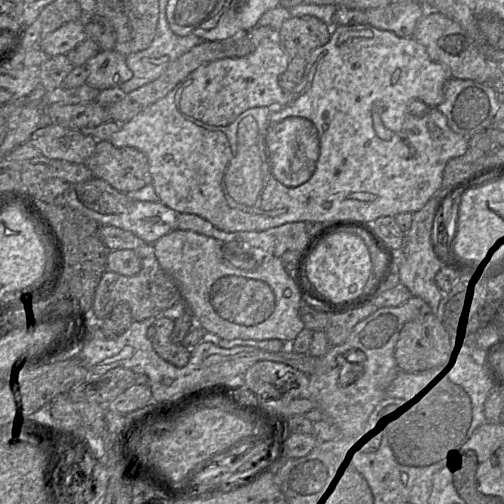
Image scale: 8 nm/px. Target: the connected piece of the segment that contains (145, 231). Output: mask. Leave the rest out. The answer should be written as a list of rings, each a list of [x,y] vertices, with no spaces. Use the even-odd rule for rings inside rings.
[[[74,185],[74,187],[71,187],[69,189],[69,193],[67,194],[67,204],[57,206],[70,206],[71,208],[81,212],[85,216],[94,219],[99,223],[100,226],[112,225],[130,231],[147,244],[153,244],[160,237],[177,229],[176,227],[178,213],[173,209],[165,206],[160,201],[133,201],[128,212],[123,212],[119,214],[102,214],[86,207],[83,204],[83,202],[77,195]]]

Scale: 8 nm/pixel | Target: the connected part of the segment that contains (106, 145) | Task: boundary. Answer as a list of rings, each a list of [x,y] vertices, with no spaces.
[[[109,140],[98,141],[94,153],[85,164],[93,172],[94,177],[105,180],[123,193],[139,190],[152,183],[148,158],[134,147],[116,147]]]

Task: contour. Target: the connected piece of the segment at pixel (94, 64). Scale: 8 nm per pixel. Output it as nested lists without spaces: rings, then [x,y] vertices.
[[[116,50],[100,51],[85,64],[89,76],[86,83],[98,90],[120,86],[133,77],[127,66],[126,55]]]

